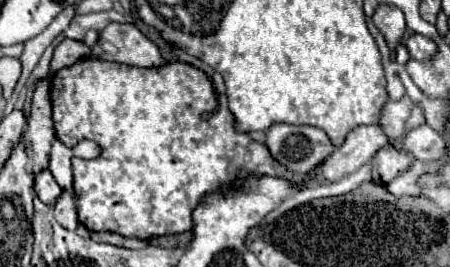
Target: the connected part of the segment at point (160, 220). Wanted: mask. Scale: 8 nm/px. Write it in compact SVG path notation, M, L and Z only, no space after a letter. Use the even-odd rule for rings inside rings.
M82 58L54 74L50 82L50 98L58 140L62 140L68 148L74 148L80 140L94 140L100 146L100 156L94 160L72 158L78 222L90 232L116 232L120 236L142 240L178 234L192 228L190 214L204 194L222 186L238 186L246 174L284 176L292 182L308 178L288 172L270 156L264 144L254 142L248 134L236 132L226 96L216 94L212 80L202 70L186 62L170 62L158 68L138 68Z

